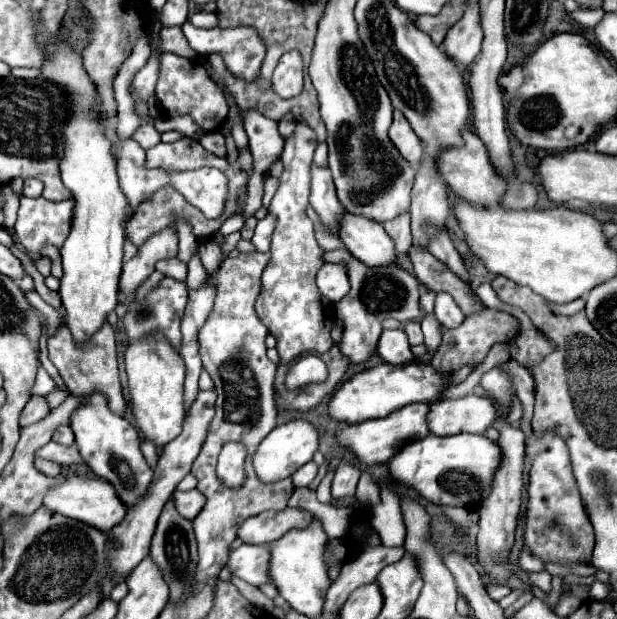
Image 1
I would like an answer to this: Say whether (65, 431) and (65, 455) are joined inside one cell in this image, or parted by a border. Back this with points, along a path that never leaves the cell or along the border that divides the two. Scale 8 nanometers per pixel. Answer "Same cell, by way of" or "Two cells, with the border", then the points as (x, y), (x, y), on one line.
Two cells, with the border (52, 441), (58, 442), (59, 444), (64, 444), (65, 446), (72, 446), (74, 443)

